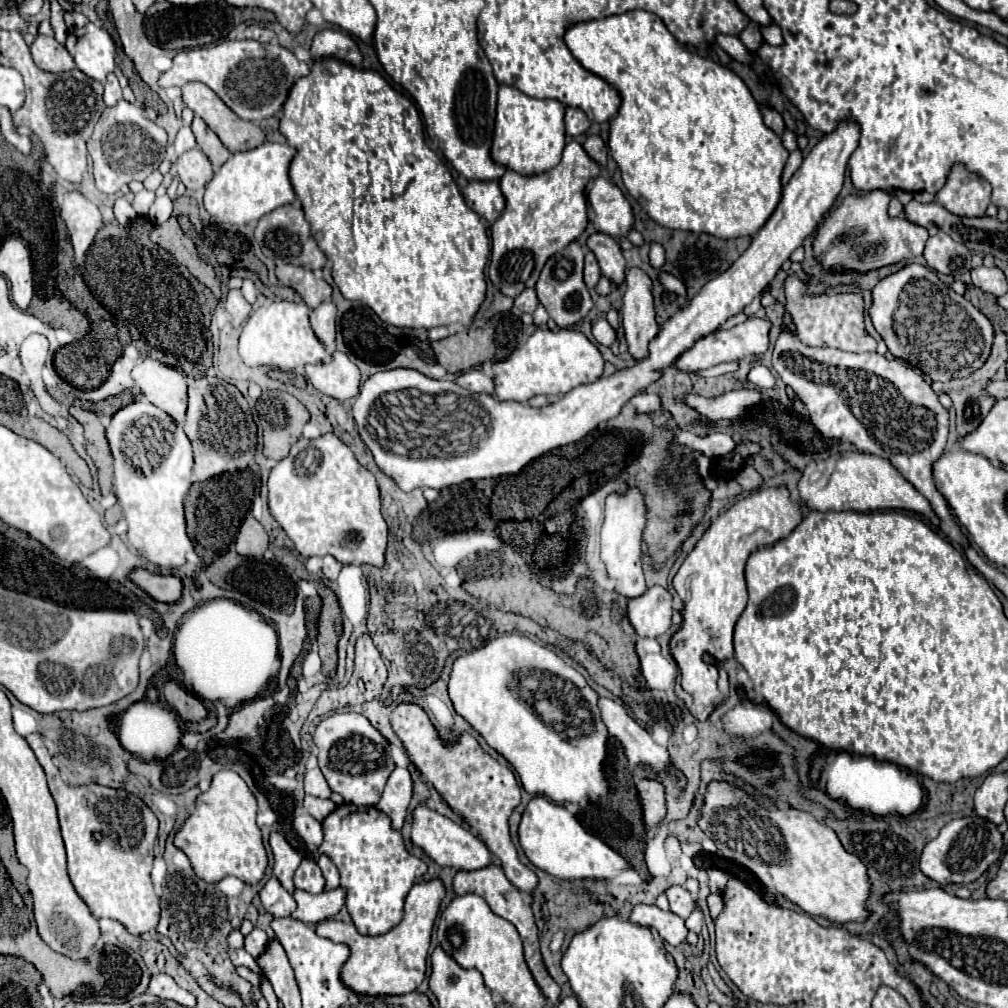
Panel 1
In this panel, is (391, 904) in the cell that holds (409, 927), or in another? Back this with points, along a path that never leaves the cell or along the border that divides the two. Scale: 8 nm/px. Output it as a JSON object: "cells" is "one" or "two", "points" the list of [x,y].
{"cells":"two","points":[[365,935],[379,936],[386,934],[386,932],[392,930],[394,926],[397,926],[402,921],[406,898],[412,886],[416,883]]}

